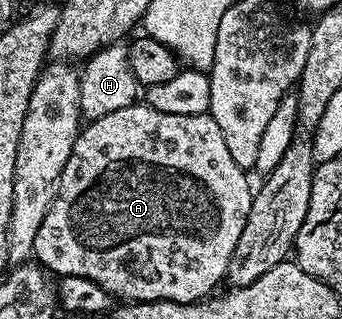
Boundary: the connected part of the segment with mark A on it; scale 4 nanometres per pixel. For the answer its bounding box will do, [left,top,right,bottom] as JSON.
[33,102,254,303]

